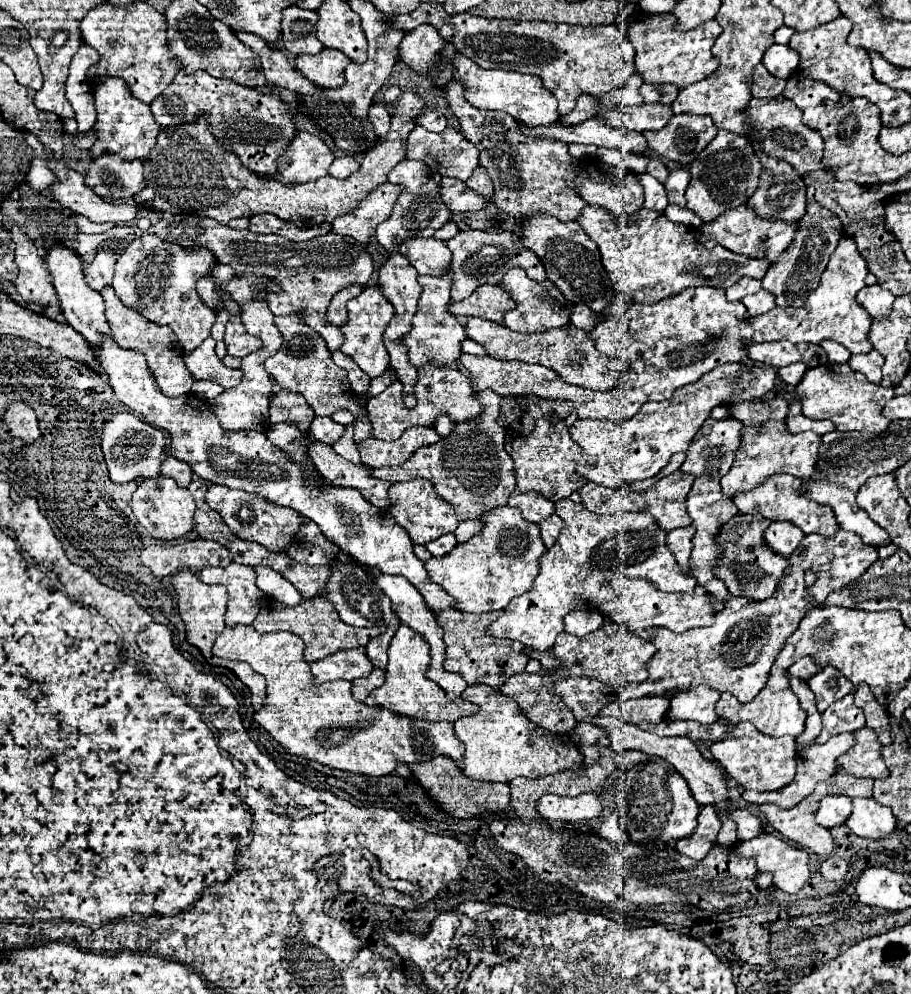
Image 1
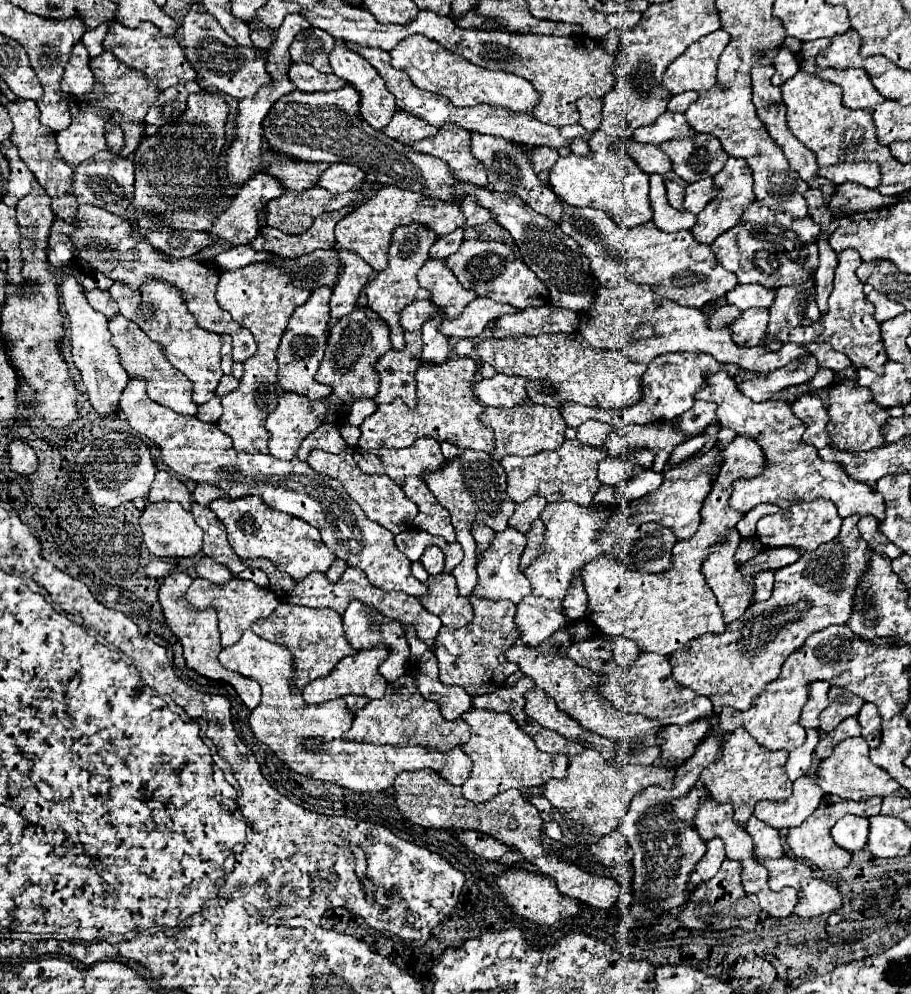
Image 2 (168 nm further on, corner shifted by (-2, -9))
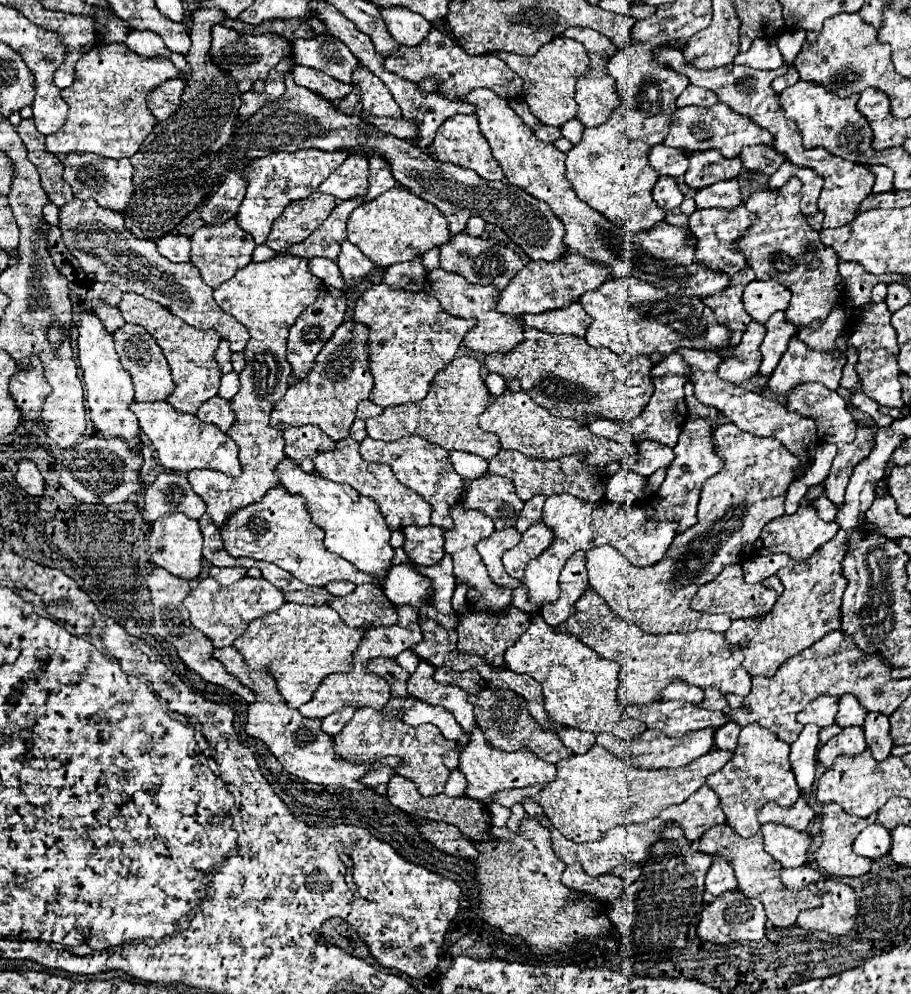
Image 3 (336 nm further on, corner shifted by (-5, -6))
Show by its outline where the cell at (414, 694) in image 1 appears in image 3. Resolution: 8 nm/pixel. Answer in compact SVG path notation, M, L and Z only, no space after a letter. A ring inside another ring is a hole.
M390 697L390 701L386 703L384 711L376 711L372 707L362 707L356 711L356 715L344 725L344 729L334 735L334 743L336 743L336 755L340 755L342 759L348 761L376 761L388 755L396 755L402 757L404 767L400 767L398 771L392 769L378 769L378 771L370 771L364 777L364 783L368 787L376 787L380 783L388 783L388 779L392 775L404 775L404 777L412 777L412 781L418 785L420 791L424 791L426 797L444 793L444 785L450 777L450 769L444 765L444 755L452 749L458 747L456 741L444 739L444 735L432 727L432 725L418 725L418 727L410 727L406 725L400 715L398 717L386 717L390 709L400 709L400 713L404 713L408 707L414 705L414 697Z

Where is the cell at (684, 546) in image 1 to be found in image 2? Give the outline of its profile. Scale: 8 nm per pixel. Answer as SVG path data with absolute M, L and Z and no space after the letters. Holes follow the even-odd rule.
M737 436L733 442L727 444L723 450L723 466L713 480L713 488L707 494L701 506L701 526L689 540L677 540L673 546L671 568L661 574L649 574L639 570L629 570L617 562L611 554L599 556L591 564L583 566L583 584L589 596L587 616L593 620L603 634L613 636L633 636L645 652L655 652L669 656L689 640L713 632L725 632L723 614L717 606L715 594L709 592L709 586L701 574L701 562L709 556L709 548L717 542L725 542L729 530L737 526L743 518L741 512L729 506L729 498L733 492L733 482L739 478L751 478L765 470L765 454L753 438ZM629 578L647 578L639 582L629 592Z

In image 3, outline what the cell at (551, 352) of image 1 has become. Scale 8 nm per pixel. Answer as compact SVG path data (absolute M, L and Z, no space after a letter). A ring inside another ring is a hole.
M524 329L524 341L512 351L486 355L486 371L500 373L504 379L520 379L522 389L556 417L574 419L580 413L598 413L606 419L630 423L646 407L652 395L650 357L618 355L606 347L590 347L584 337L554 335L538 329Z

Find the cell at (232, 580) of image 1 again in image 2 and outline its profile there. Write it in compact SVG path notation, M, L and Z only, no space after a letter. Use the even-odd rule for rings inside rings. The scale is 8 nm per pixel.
M195 578L193 584L191 584L191 588L187 590L185 598L187 598L187 602L191 606L195 606L195 610L207 610L207 608L217 610L217 616L219 616L219 632L221 632L221 646L223 648L235 644L241 638L241 634L255 620L269 616L277 608L277 604L279 604L279 600L275 598L275 594L269 588L259 588L253 582L239 580L239 578L231 578L223 586L215 586L209 580L203 580L203 578Z

